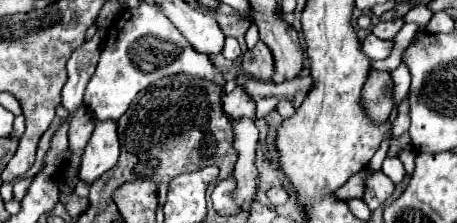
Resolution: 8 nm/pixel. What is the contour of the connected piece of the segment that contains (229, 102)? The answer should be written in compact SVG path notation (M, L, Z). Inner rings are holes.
M236 86L234 92L226 94L224 98L224 110L232 116L232 118L240 118L240 116L248 116L254 120L254 102L252 98L246 94L244 88Z

